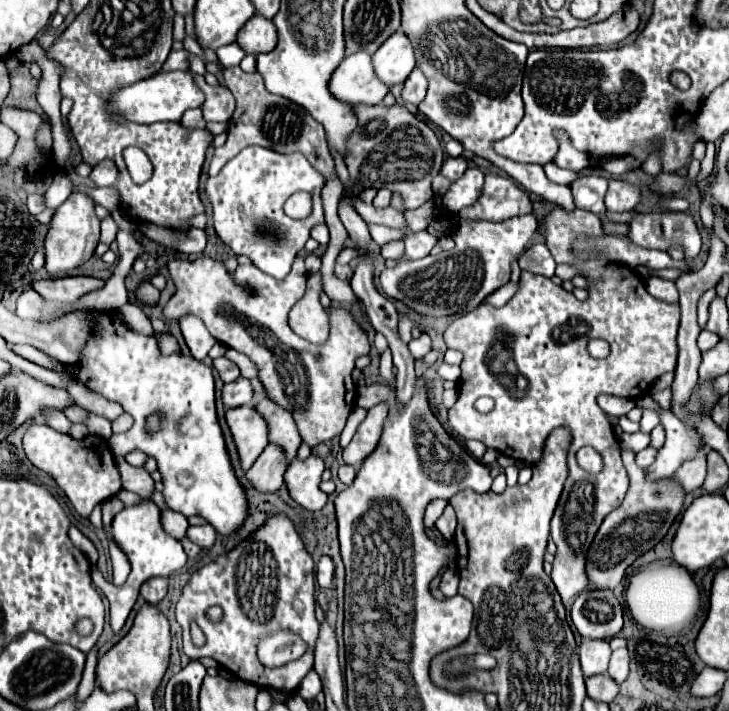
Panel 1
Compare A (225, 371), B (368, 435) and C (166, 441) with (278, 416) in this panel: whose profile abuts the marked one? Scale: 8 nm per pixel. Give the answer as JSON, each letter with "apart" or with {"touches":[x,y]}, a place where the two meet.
{"A":"apart","B":"apart","C":"apart"}

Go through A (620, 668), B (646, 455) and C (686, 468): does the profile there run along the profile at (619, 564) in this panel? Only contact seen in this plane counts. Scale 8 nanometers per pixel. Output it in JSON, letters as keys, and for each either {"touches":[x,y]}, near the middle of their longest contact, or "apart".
{"A":"apart","B":{"touches":[635,462]},"C":{"touches":[678,485]}}

